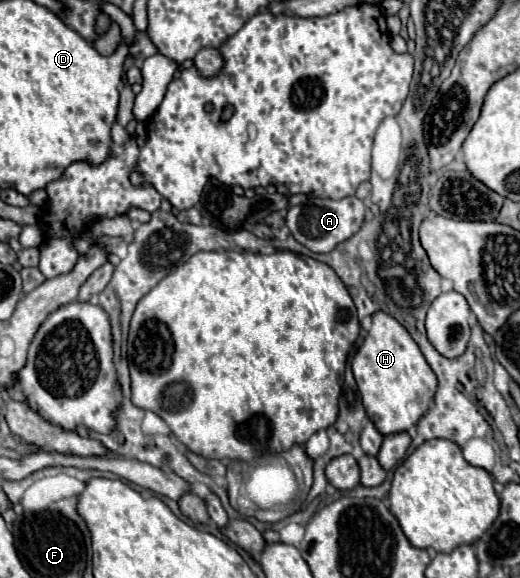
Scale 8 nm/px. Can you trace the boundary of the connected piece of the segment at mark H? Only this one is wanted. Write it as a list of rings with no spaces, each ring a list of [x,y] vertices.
[[[384,312],[372,316],[372,328],[352,360],[352,372],[364,410],[382,436],[408,432],[416,426],[418,420],[430,412],[430,404],[438,390],[438,378],[424,360],[418,344],[398,320]]]

